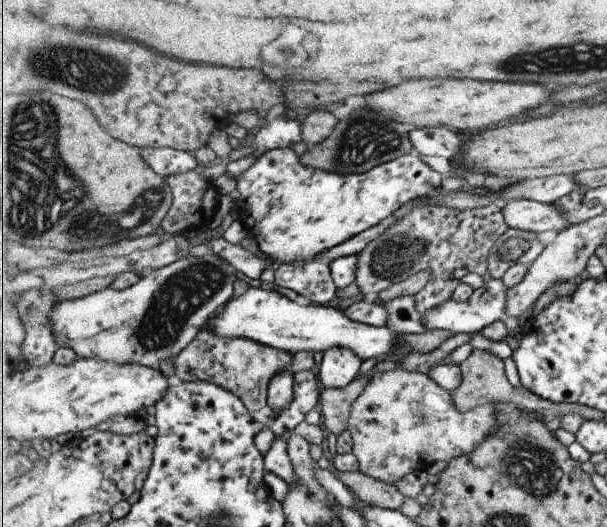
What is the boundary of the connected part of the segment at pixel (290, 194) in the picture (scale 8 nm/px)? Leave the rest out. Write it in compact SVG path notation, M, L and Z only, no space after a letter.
M275 148L269 150L260 156L255 163L248 169L243 175L236 180L236 188L239 190L239 204L241 206L241 217L243 221L248 224L248 231L258 241L261 252L272 261L276 263L302 263L314 260L314 258L332 250L334 247L339 247L341 244L348 242L353 236L359 235L361 232L367 231L369 228L376 226L386 220L393 212L396 212L399 208L402 208L406 203L410 203L411 200L424 196L432 189L442 186L442 180L444 176L435 172L418 157L419 153L414 152L410 155L399 156L393 161L381 164L367 173L361 175L346 175L323 171L315 169L314 167L307 167L300 162L300 156L296 155L296 152L292 148Z

